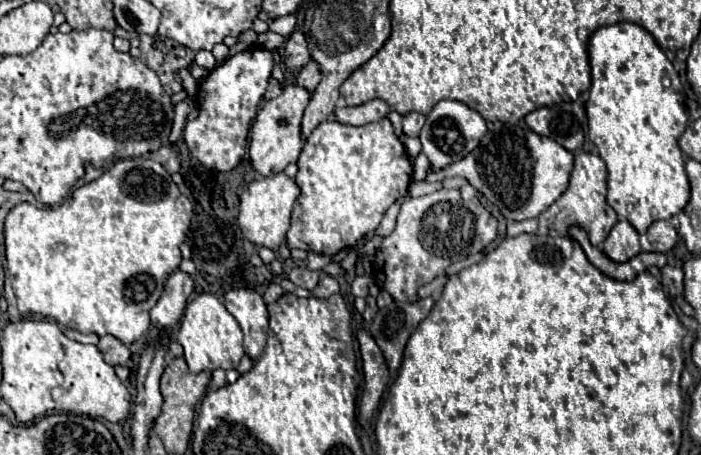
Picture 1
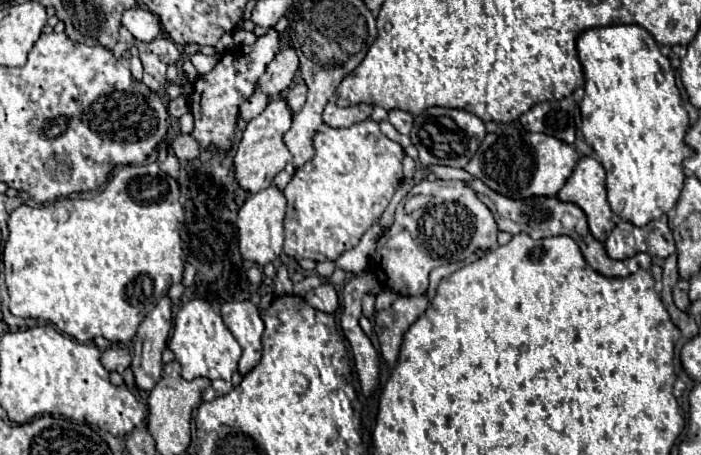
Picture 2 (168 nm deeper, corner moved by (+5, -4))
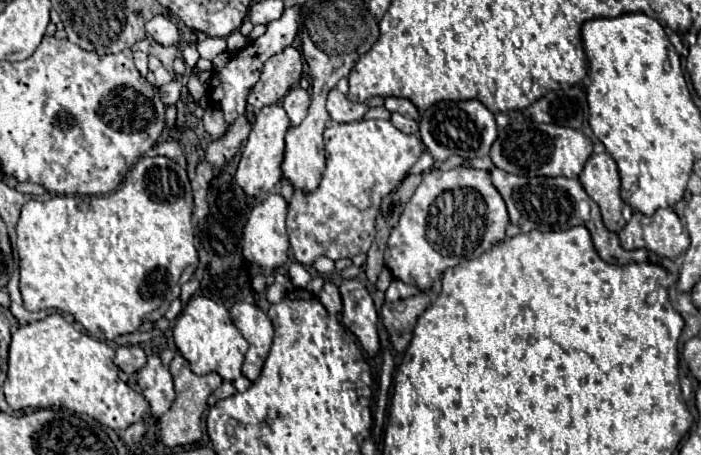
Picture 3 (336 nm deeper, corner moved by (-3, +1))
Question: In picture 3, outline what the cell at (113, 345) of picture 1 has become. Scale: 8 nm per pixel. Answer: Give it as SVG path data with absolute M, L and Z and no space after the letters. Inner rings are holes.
M119 346L115 364L127 374L135 374L137 370L141 370L147 364L147 356L139 346Z

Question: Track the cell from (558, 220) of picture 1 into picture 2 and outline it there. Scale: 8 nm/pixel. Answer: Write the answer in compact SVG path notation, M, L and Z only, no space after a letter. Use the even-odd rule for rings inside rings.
M581 157L563 185L563 189L557 193L559 201L575 203L583 209L587 215L589 229L597 241L605 241L611 229L617 223L617 217L611 213L605 193L605 169L599 161L591 157Z

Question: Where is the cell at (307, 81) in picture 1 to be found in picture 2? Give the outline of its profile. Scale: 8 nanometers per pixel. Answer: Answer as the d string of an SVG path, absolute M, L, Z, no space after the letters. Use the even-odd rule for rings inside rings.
M297 83L297 85L293 85L289 89L289 93L287 93L285 99L287 99L287 103L289 103L289 107L291 107L293 113L297 113L303 107L305 95L307 95L307 85L305 83Z

